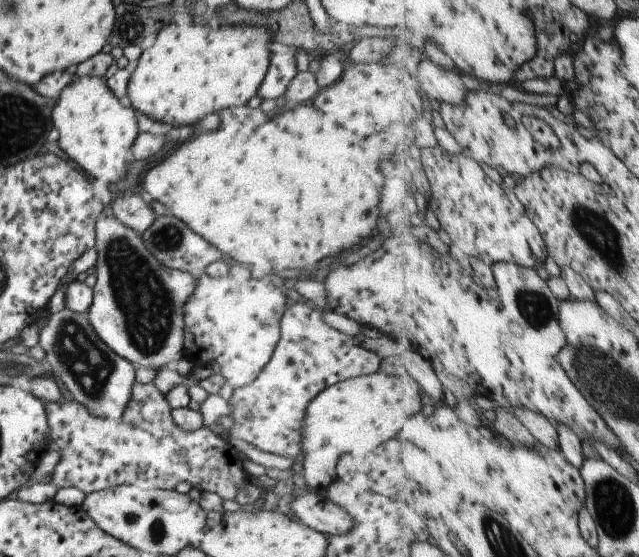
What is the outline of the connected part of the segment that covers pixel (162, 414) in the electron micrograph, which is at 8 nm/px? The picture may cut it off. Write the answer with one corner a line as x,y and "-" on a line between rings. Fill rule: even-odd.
135,379
133,380
133,383
131,384
130,387
130,396
128,397
128,400
126,401
125,407
120,411
120,416
115,416
111,414
102,414
99,413
99,415
94,416
88,409
85,409
84,405
81,405
77,400
75,400
71,395
63,392
63,397
60,399
60,402
41,402
42,406
44,407
44,413
46,415
46,422
48,423
48,432
46,435
46,445
48,446
47,451
44,451
44,453
47,453
48,451
58,451
58,455
60,460
57,461
56,465
53,467
53,470
49,474
50,477
50,482
57,488
77,488
83,495
90,494
91,492
96,492
96,491
101,491
107,488
114,488
117,487
118,485
125,484
125,485
132,485
132,486
137,486
138,488
141,488
142,490
173,490
175,485
179,483
180,481
189,481
189,483
192,485
192,487
195,487
195,489
201,491
207,491
207,492
213,492
216,493
217,496
219,496
222,500
223,499
232,499
235,495
235,491
237,491
238,487
241,485
241,483
245,483
245,481
249,480
248,476
245,474
241,467
241,460
239,459
237,455
237,450
229,444
228,441
225,441
219,434
213,433
213,431
209,430
205,426
198,427
197,429
191,430
190,432
183,431
181,428
178,428
177,425
174,424
174,421
172,420
171,417
171,409
169,407
169,404
167,403
166,396
161,394
155,386
153,386
153,382
148,382
148,383
138,383

